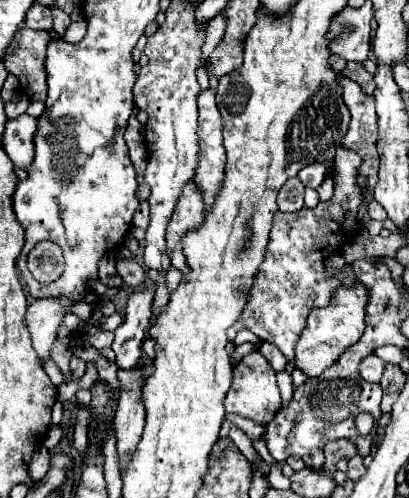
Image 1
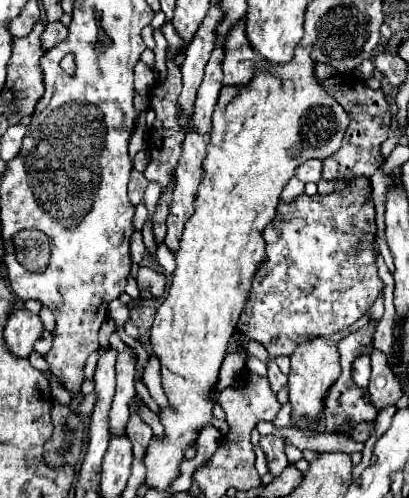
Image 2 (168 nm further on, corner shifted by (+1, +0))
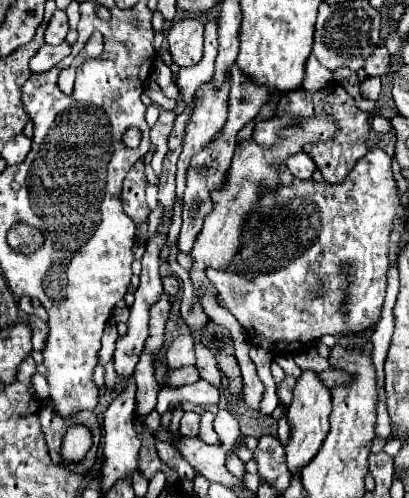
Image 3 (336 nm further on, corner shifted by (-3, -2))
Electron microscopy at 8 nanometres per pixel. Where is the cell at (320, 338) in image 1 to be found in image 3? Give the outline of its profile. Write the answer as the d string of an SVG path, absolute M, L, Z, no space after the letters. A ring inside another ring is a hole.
M304 369L302 375L296 379L294 387L294 399L288 407L288 425L292 439L286 445L286 461L290 473L300 473L302 467L306 467L316 451L322 447L324 437L328 435L328 415L332 411L332 391L322 383L316 371Z

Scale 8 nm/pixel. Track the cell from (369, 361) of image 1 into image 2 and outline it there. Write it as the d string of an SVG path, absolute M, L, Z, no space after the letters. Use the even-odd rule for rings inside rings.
M368 355L356 357L356 361L352 363L352 379L358 387L368 387L368 379L370 379L370 357Z

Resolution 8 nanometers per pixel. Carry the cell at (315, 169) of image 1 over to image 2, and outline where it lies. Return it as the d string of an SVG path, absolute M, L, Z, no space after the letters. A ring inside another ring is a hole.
M310 159L310 161L302 163L302 165L296 169L296 177L298 177L300 181L304 181L304 183L308 183L308 181L318 183L318 181L322 179L322 161Z

